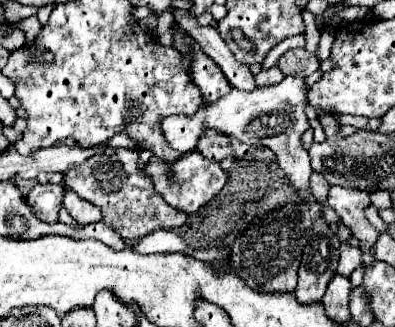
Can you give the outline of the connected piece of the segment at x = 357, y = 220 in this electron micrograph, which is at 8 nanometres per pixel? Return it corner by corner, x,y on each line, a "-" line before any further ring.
331,187
329,191
329,205
337,211
343,223
353,231
353,235
361,243
363,265
371,265
377,259
373,257
373,245
379,239
379,231
367,221
365,209
371,205
371,199
365,191
355,191
351,187

